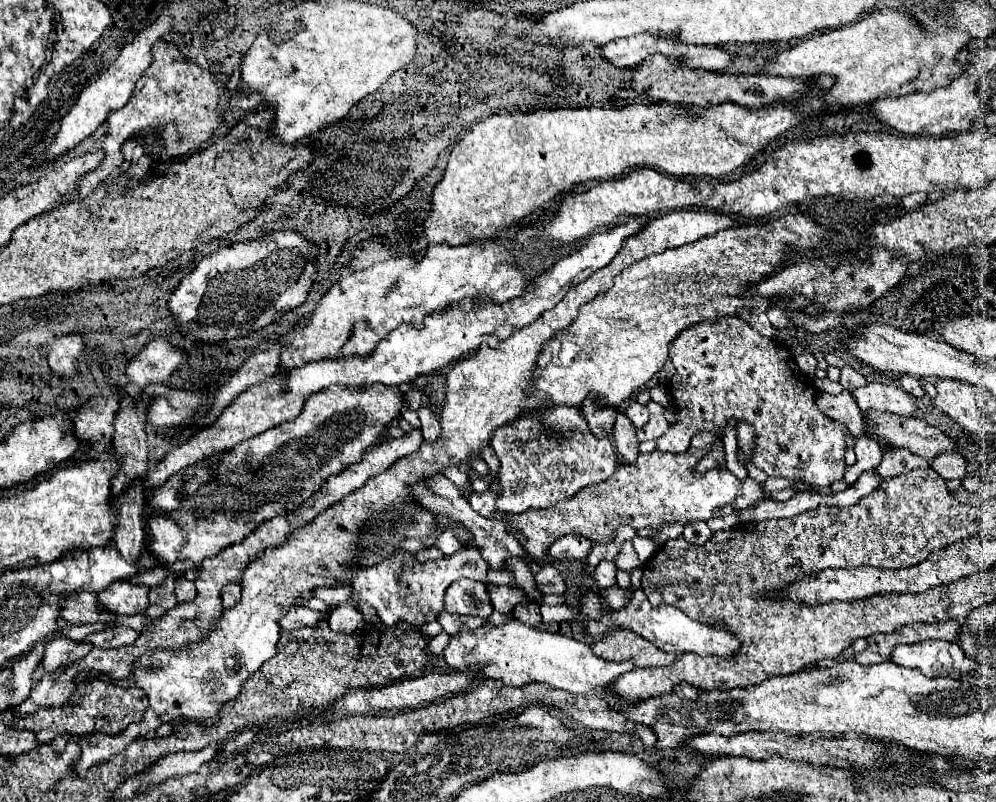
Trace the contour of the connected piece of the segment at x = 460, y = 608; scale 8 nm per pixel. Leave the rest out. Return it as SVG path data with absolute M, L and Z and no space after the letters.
M458 579L446 589L444 611L458 615L488 617L492 613L486 585L472 579Z

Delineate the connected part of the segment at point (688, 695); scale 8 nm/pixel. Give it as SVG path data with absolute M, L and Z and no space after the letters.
M678 683L678 687L674 687L674 693L680 699L690 699L690 701L694 701L698 697L698 689L692 687L690 683Z

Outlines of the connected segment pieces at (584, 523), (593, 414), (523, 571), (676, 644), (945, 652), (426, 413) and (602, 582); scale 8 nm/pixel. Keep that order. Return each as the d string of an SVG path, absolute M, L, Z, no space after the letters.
M698 433L692 439L692 445L686 453L682 455L672 455L672 453L662 453L662 451L652 451L652 453L640 453L638 459L634 463L624 463L616 467L616 473L602 481L596 483L592 487L584 487L582 491L578 491L574 497L556 503L552 507L546 509L530 509L522 515L510 515L506 517L506 525L508 531L512 535L516 535L516 539L526 547L526 551L530 553L530 557L534 561L542 561L545 557L546 547L550 547L550 543L554 543L554 539L560 539L564 535L582 535L588 537L596 543L602 541L612 541L614 533L620 525L630 525L634 529L642 529L642 527L652 527L652 529L662 529L666 523L682 523L688 525L692 521L708 521L712 517L726 517L732 515L736 511L742 509L750 509L754 505L758 505L760 501L768 499L770 495L762 489L762 483L756 483L754 479L746 477L744 481L740 481L734 473L730 473L726 467L714 467L710 471L706 471L706 475L694 475L694 467L700 463L700 459L704 455L710 453L710 447L718 441L718 435L714 433Z
M589 393L581 406L590 430L598 439L610 435L616 419L616 409L610 405L603 407L598 403L600 399L599 395Z
M508 557L506 563L504 563L504 571L506 569L512 571L512 575L514 575L510 587L522 589L536 603L542 601L542 593L538 591L538 585L534 581L534 575L532 575L532 571L530 571L530 567L528 567L528 563L524 559L520 559L520 557Z
M636 591L632 601L620 609L620 611L612 611L612 617L598 617L596 621L594 619L586 619L586 625L584 625L584 633L598 641L602 639L610 627L620 627L620 629L626 629L626 631L634 631L636 635L642 635L646 641L654 643L660 651L664 653L696 653L696 655L714 655L714 657L722 657L722 659L732 659L734 653L738 653L740 649L740 643L734 635L728 635L728 631L724 629L718 629L718 627L712 627L712 625L704 625L704 623L698 623L690 617L686 617L680 609L672 607L672 605L660 605L660 607L652 607L648 597L644 595L644 591Z
M926 641L916 645L896 645L894 663L920 669L926 677L952 677L959 679L974 671L978 663L962 653L956 643Z
M420 407L420 409L418 409L418 417L420 417L420 421L422 421L424 441L426 441L426 443L436 443L442 429L440 429L438 419L432 415L430 407Z
M600 561L596 567L598 587L614 587L616 585L616 565L610 561Z

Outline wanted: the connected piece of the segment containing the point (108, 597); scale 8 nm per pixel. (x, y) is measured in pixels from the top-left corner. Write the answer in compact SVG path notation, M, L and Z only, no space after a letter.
M118 581L112 583L106 591L98 593L98 609L100 611L110 611L114 615L140 615L146 611L148 607L148 587L138 587L138 585L130 585L126 581Z

